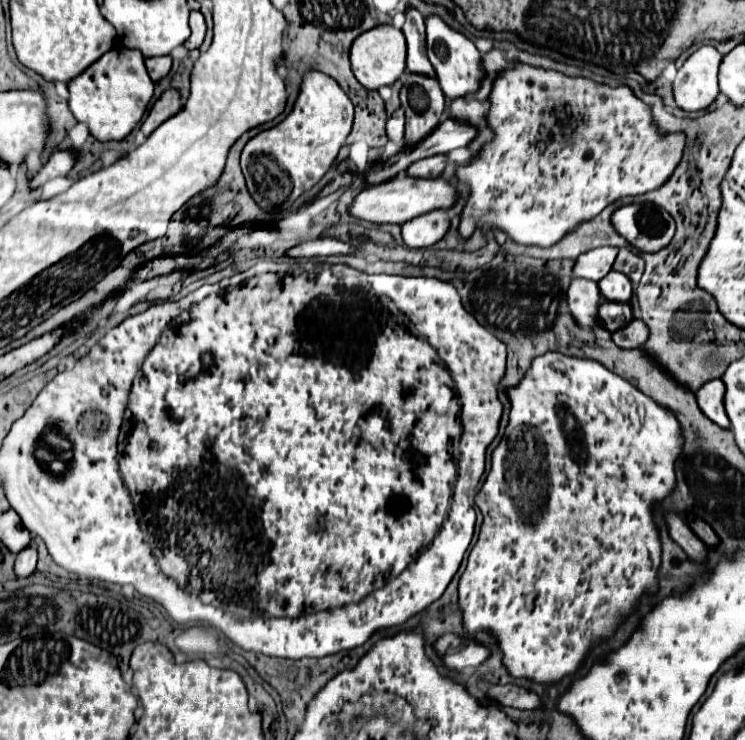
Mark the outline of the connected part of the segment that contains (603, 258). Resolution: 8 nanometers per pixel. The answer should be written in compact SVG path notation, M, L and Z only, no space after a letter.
M617 247L591 249L575 259L573 275L583 277L583 279L591 279L591 281L601 281L611 271L611 265L613 265L617 253L619 253Z

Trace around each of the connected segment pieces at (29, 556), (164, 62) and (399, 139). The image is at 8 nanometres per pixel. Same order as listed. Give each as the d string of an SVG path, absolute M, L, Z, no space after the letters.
M29 545L23 551L17 553L17 561L15 561L15 573L17 577L27 577L35 571L37 565L37 547Z
M149 57L149 59L145 59L145 67L149 71L149 77L157 83L159 79L163 79L169 73L171 57Z
M399 107L387 121L387 137L395 143L403 143L403 125L405 125L405 115Z

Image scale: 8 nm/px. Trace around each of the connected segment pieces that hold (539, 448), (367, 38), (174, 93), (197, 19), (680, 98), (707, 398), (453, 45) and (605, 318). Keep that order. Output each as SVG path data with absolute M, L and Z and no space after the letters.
M547 353L537 357L531 369L527 371L527 375L521 379L521 383L509 389L509 401L511 401L511 423L507 425L503 441L493 451L491 473L487 475L481 491L475 497L475 505L483 513L479 539L469 553L467 569L459 581L459 605L463 609L463 629L468 634L466 637L461 637L447 633L435 643L435 649L445 659L445 665L451 669L461 671L465 667L479 667L485 659L489 659L491 651L489 647L477 643L475 635L479 629L491 629L493 635L499 639L499 647L503 651L503 665L509 669L513 677L527 677L535 683L555 683L561 677L571 675L581 667L581 661L585 659L593 643L613 635L617 625L623 621L623 615L631 613L635 599L639 599L643 591L657 591L655 573L661 563L661 545L651 519L651 505L665 499L675 487L673 465L681 451L683 437L675 415L665 407L657 405L641 391L637 391L629 381L621 379L619 375L605 369L597 361L573 359L559 353Z
M393 25L373 27L371 31L359 35L351 47L353 73L357 81L371 91L377 91L383 85L393 85L405 73L405 57L407 57L407 47L403 31L395 29Z
M169 87L169 89L155 101L155 105L151 107L147 119L145 119L143 125L141 125L141 131L143 131L145 135L151 135L163 121L167 121L167 119L169 119L171 115L175 115L177 111L181 111L181 107L183 107L183 103L181 103L181 93L179 93L179 89Z
M191 11L189 27L191 27L191 37L185 41L185 47L197 49L203 43L203 37L205 37L205 19L199 11Z
M703 45L683 63L675 81L671 83L677 107L691 113L707 109L715 101L719 95L717 71L721 59L723 55L715 47Z
M719 379L707 381L701 389L695 391L695 395L697 395L697 405L701 407L701 413L707 415L719 427L729 429L729 419L723 409L723 395L725 395L723 383Z
M435 15L427 17L425 23L427 23L427 53L429 53L429 61L437 71L437 81L443 95L449 99L461 99L469 93L475 93L481 85L481 79L485 77L485 71L481 67L481 53L477 51L473 41L447 27Z
M605 301L601 303L601 311L597 311L597 315L601 315L601 323L605 323L605 327L609 327L609 331L615 333L631 321L631 305Z

